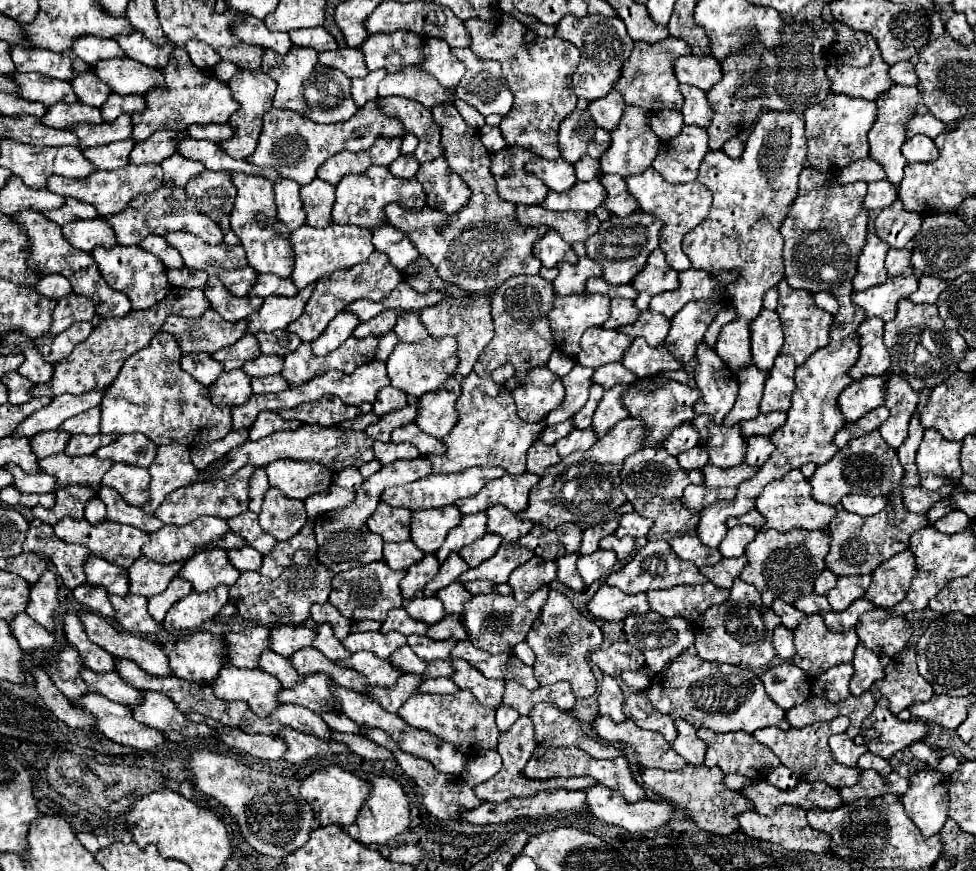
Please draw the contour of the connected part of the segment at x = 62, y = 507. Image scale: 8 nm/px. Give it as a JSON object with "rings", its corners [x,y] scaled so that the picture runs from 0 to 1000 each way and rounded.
{"rings":[[[75,558],[75,560],[60,560],[56,565],[56,581],[46,586],[42,581],[36,581],[32,583],[34,592],[48,599],[48,602],[58,602],[63,595],[67,592],[73,592],[73,595],[85,595],[85,583],[87,583],[87,576],[91,572],[95,572],[99,567],[101,558],[99,560],[83,560],[83,558]]]}

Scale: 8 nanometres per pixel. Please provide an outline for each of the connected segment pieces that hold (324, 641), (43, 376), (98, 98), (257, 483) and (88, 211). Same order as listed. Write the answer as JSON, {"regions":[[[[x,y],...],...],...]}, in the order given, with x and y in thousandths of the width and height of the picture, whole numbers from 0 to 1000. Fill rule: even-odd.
{"regions":[[[[329,716],[329,719],[325,721],[325,735],[321,737],[321,742],[323,742],[325,746],[329,746],[329,749],[331,749],[337,758],[341,758],[341,760],[353,758],[353,755],[360,753],[360,749],[353,746],[351,739],[343,732],[339,716]]],[[[36,400],[32,402],[26,402],[24,404],[26,409],[26,416],[19,420],[19,429],[26,432],[28,436],[40,441],[40,439],[50,439],[52,432],[54,432],[54,420],[46,413],[42,413],[42,406],[36,404]]],[[[91,80],[81,85],[77,92],[73,92],[73,96],[75,96],[79,115],[97,124],[106,122],[106,117],[114,108],[110,96],[103,96],[103,92],[99,92],[99,87],[95,87]]],[[[261,537],[257,553],[255,553],[255,586],[257,588],[267,588],[267,574],[272,567],[272,560],[276,560],[272,537]]],[[[67,227],[67,234],[63,239],[50,241],[50,243],[46,243],[46,248],[50,253],[54,253],[56,257],[65,259],[65,257],[75,255],[75,253],[95,253],[95,250],[99,250],[99,241],[93,234],[87,234],[83,230]]]]}

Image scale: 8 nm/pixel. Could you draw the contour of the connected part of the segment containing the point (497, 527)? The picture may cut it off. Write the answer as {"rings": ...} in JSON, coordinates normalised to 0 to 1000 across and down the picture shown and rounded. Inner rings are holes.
{"rings":[[[503,581],[499,586],[499,611],[511,613],[517,622],[524,622],[524,620],[530,620],[532,615],[538,615],[544,606],[546,606],[546,602],[530,597],[528,590],[522,588],[519,583]]]}

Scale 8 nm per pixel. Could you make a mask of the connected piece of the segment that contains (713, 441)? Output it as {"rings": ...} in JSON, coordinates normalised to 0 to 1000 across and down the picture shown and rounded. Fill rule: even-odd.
{"rings":[[[716,475],[710,482],[710,491],[718,501],[718,512],[726,519],[726,530],[739,537],[749,537],[761,530],[763,526],[763,503],[757,496],[757,489],[733,487],[728,478]]]}

